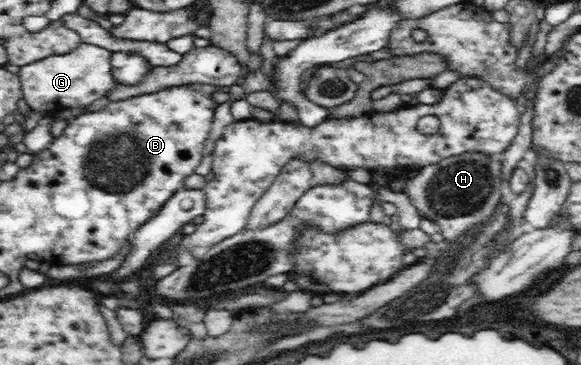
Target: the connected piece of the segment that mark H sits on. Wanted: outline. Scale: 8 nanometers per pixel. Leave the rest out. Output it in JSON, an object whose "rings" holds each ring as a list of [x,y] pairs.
{"rings":[[[465,152],[456,157],[448,157],[440,162],[422,167],[416,176],[405,181],[402,190],[422,217],[438,224],[446,241],[454,241],[470,226],[480,224],[484,218],[492,216],[502,198],[502,188],[506,188],[502,167],[496,156]]]}

